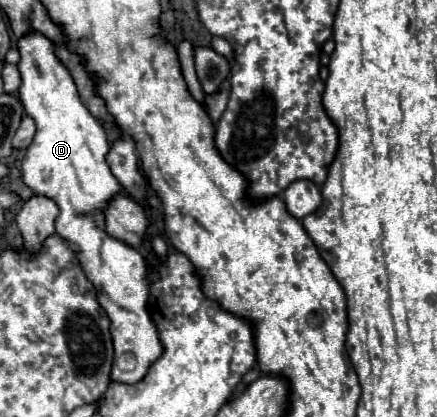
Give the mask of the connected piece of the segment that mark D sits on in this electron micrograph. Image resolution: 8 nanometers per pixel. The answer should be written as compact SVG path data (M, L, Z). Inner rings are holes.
M28 33L18 41L20 47L20 75L22 85L18 89L20 101L24 105L24 111L34 119L36 123L36 135L30 147L26 149L26 155L22 159L22 181L32 189L36 195L50 197L60 213L56 217L56 235L60 235L64 241L74 245L78 263L86 277L96 287L96 297L100 307L110 319L110 335L114 343L114 363L112 363L112 381L116 383L138 383L148 367L162 355L162 341L158 337L158 329L148 313L148 297L150 297L150 283L148 283L148 263L146 259L126 243L110 237L104 229L104 211L114 195L120 193L120 183L110 173L110 167L106 163L106 155L110 151L110 143L106 139L104 127L90 115L90 111L80 101L78 89L66 71L66 67L58 61L54 55L54 45L42 35L42 33Z

